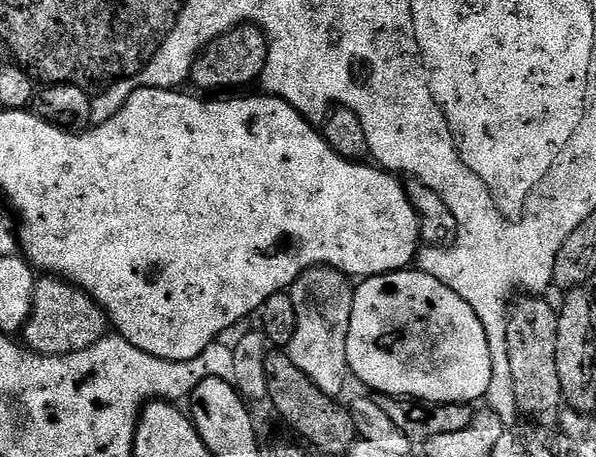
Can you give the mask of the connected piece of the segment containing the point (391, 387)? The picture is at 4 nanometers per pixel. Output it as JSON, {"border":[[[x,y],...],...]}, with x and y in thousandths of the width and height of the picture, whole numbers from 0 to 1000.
{"border":[[[698,591],[626,602],[596,621],[594,676],[587,685],[587,729],[581,746],[586,814],[641,864],[711,873],[718,882],[797,884],[797,873],[810,875],[822,851],[829,766],[827,753],[819,753],[807,683],[789,676],[737,600],[716,602]]]}

